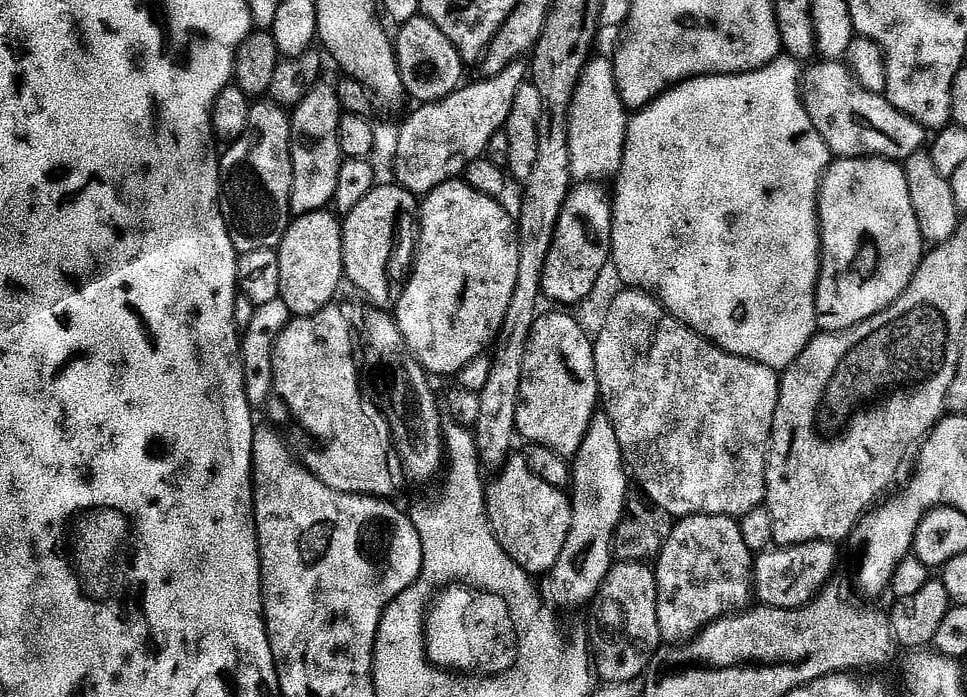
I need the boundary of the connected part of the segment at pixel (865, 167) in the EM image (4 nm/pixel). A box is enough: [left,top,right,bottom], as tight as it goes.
[820,159,926,257]

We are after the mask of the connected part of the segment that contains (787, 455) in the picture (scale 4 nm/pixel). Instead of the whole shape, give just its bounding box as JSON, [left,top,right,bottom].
[764,315,885,521]

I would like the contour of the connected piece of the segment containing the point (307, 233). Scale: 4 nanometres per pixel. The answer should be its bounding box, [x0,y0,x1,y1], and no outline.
[277,208,344,310]

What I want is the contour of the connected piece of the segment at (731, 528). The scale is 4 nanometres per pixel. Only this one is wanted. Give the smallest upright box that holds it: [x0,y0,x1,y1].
[654,516,754,645]

